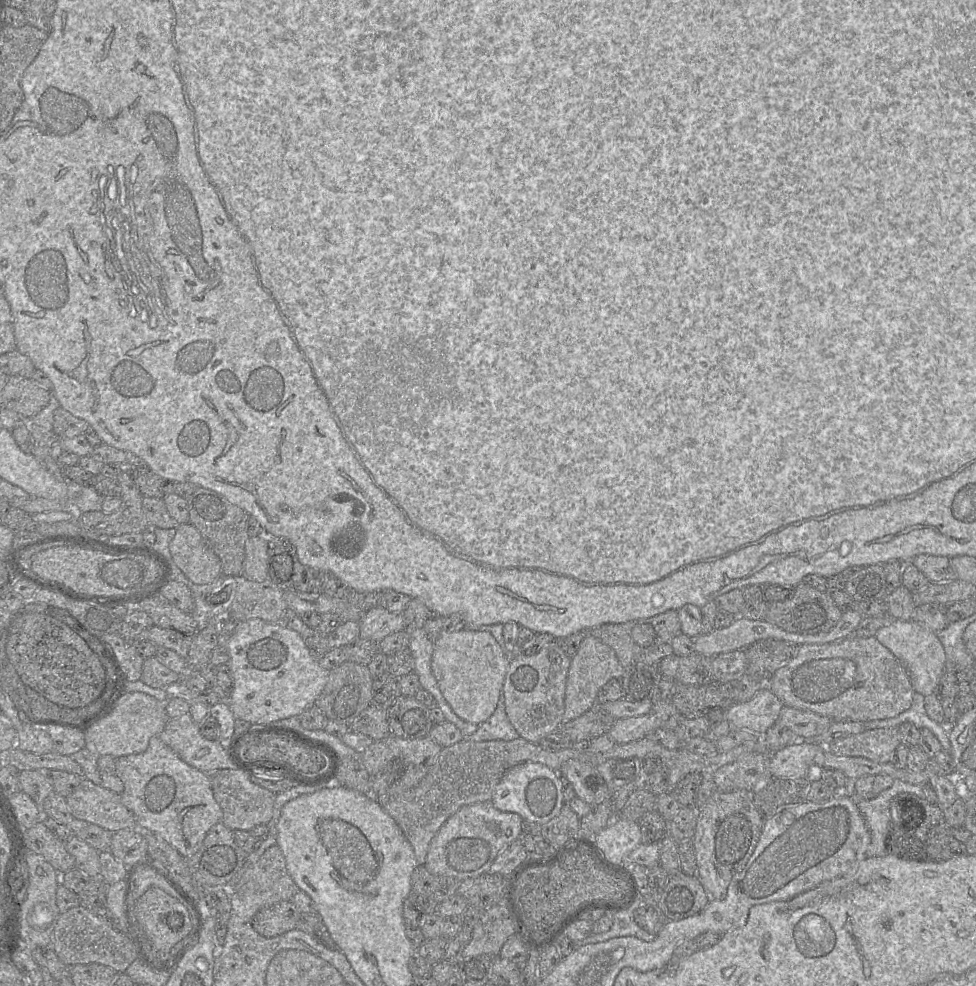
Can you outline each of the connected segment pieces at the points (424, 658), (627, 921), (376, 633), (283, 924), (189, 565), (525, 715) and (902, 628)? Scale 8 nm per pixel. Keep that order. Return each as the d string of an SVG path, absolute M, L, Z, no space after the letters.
M423 628L409 632L410 640L408 649L414 659L414 673L418 676L421 688L433 696L436 705L442 711L446 721L453 723L461 731L463 737L470 736L477 730L478 725L464 721L453 712L444 699L432 673L431 660L434 642L427 637Z
M639 897L628 909L613 913L613 923L607 932L591 934L583 940L575 941L575 949L586 944L604 942L615 937L624 936L633 936L645 942L653 941L656 935L650 934L640 928L634 920L634 911L643 903L645 902Z
M376 606L366 611L359 621L359 637L380 642L389 634L405 630L401 613L392 613Z
M279 901L257 912L252 920L254 930L265 938L297 928L299 911L291 901Z
M191 523L177 524L175 528L169 550L173 562L188 579L203 585L223 575L219 557Z
M558 641L547 644L533 655L516 652L511 656L502 692L507 717L517 731L519 738L538 744L545 736L560 729L564 714L566 679L570 663L571 657L563 651Z
M888 620L874 636L904 665L915 692L923 696L934 693L946 663L945 651L937 633L912 620Z

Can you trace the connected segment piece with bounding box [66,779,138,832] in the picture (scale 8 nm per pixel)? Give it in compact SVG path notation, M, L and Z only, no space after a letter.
M87 779L82 780L76 790L66 797L66 801L74 819L92 823L110 832L138 828L119 794Z

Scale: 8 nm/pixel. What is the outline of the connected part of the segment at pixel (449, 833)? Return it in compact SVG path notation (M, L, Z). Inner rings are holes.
M491 802L462 806L432 838L424 866L431 874L450 876L459 881L487 873L495 858L509 844L521 838L522 822L518 814L502 812Z

